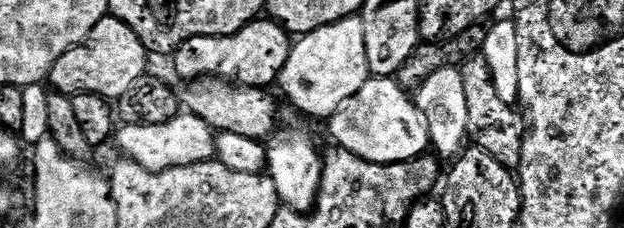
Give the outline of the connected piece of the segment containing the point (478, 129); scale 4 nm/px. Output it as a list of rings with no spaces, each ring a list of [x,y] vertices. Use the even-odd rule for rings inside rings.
[[[474,55],[466,62],[461,62],[460,68],[464,79],[464,100],[468,103],[469,140],[477,148],[488,151],[496,163],[504,163],[508,170],[517,170],[522,164],[523,114],[515,106],[500,99],[496,83],[492,83],[492,71],[488,71],[488,59]]]

